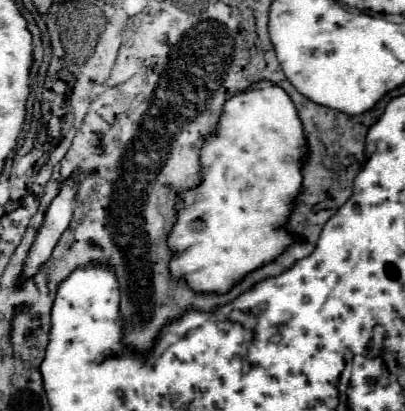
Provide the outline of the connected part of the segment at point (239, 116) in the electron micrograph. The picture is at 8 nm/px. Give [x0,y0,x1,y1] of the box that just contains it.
[170,83,306,293]

